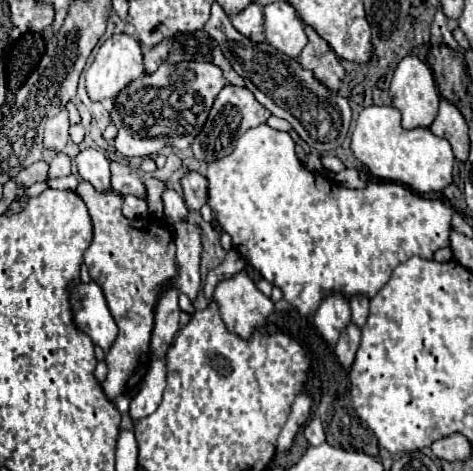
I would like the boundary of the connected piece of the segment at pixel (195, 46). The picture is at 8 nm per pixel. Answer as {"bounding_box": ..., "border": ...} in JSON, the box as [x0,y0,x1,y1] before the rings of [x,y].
{"bounding_box":[144,31,244,87],"border":[[[206,31],[176,35],[162,41],[154,49],[144,49],[144,67],[146,73],[154,73],[160,63],[180,63],[180,61],[212,61],[224,73],[224,79],[230,85],[244,87],[244,79],[230,67],[228,59],[222,55],[218,43],[210,39]]]}

